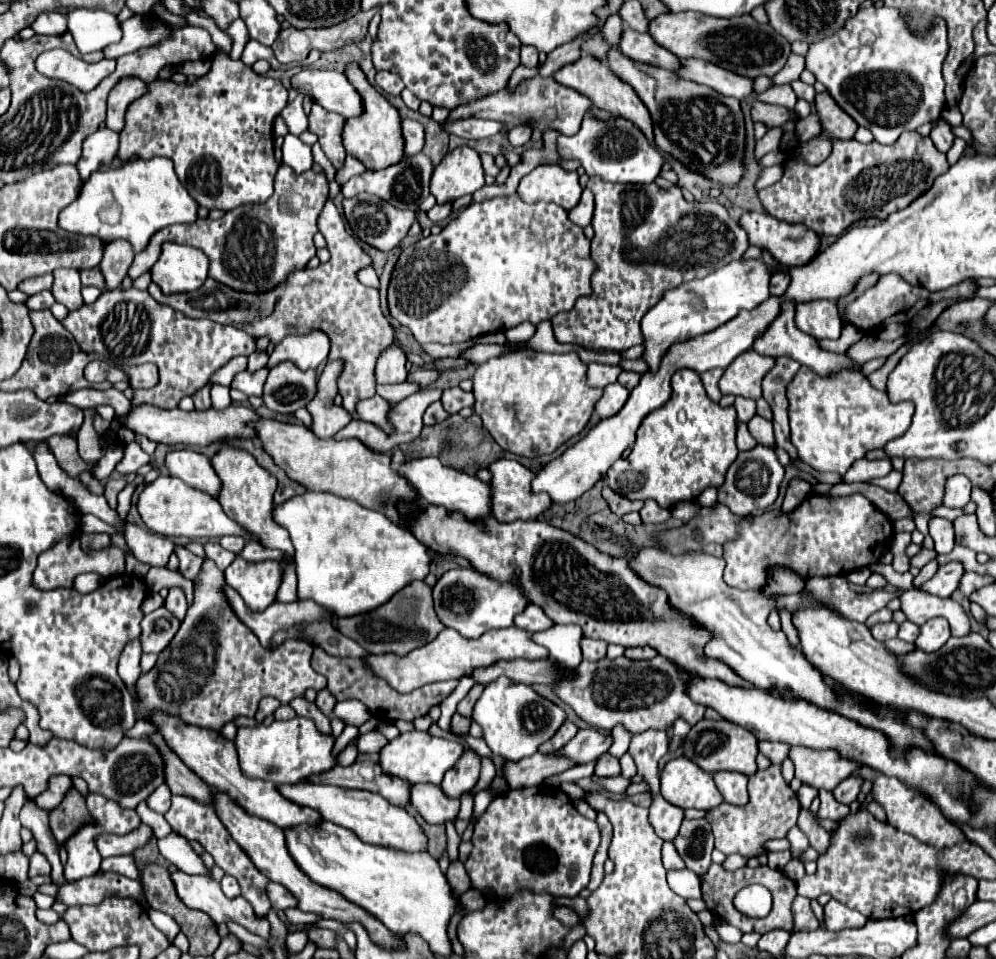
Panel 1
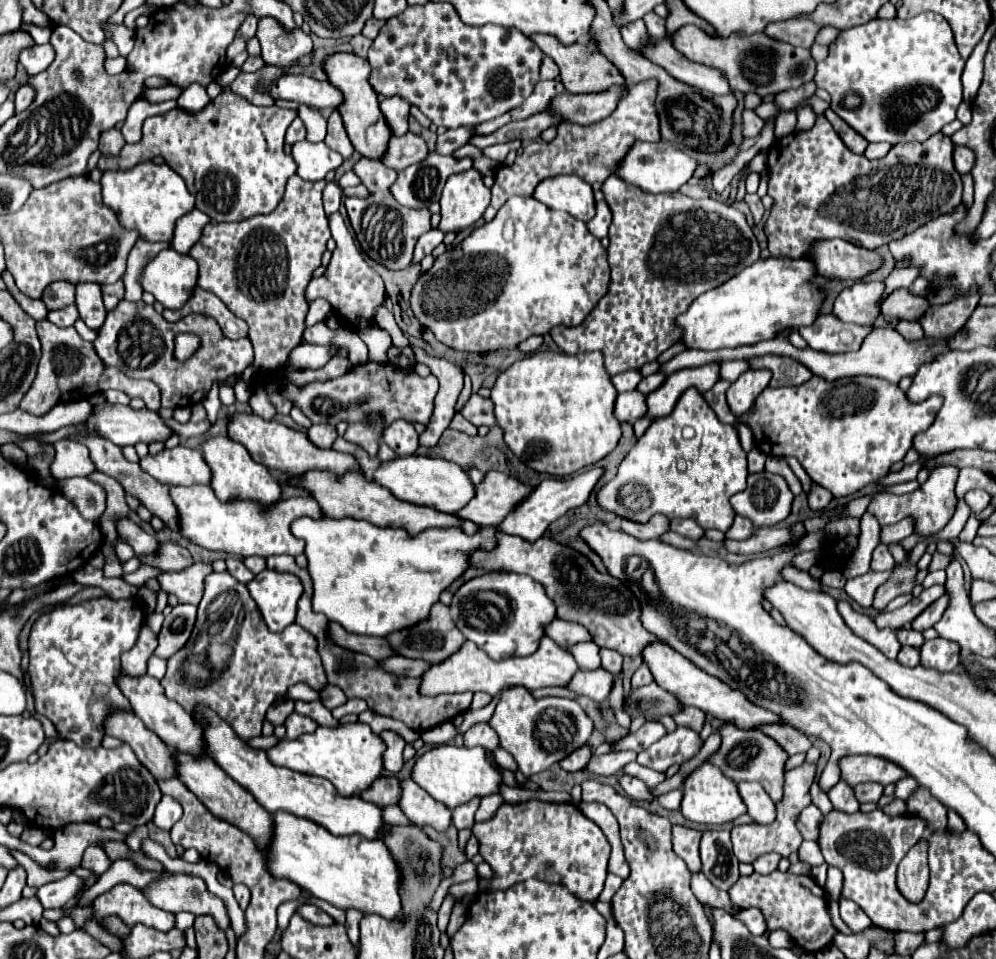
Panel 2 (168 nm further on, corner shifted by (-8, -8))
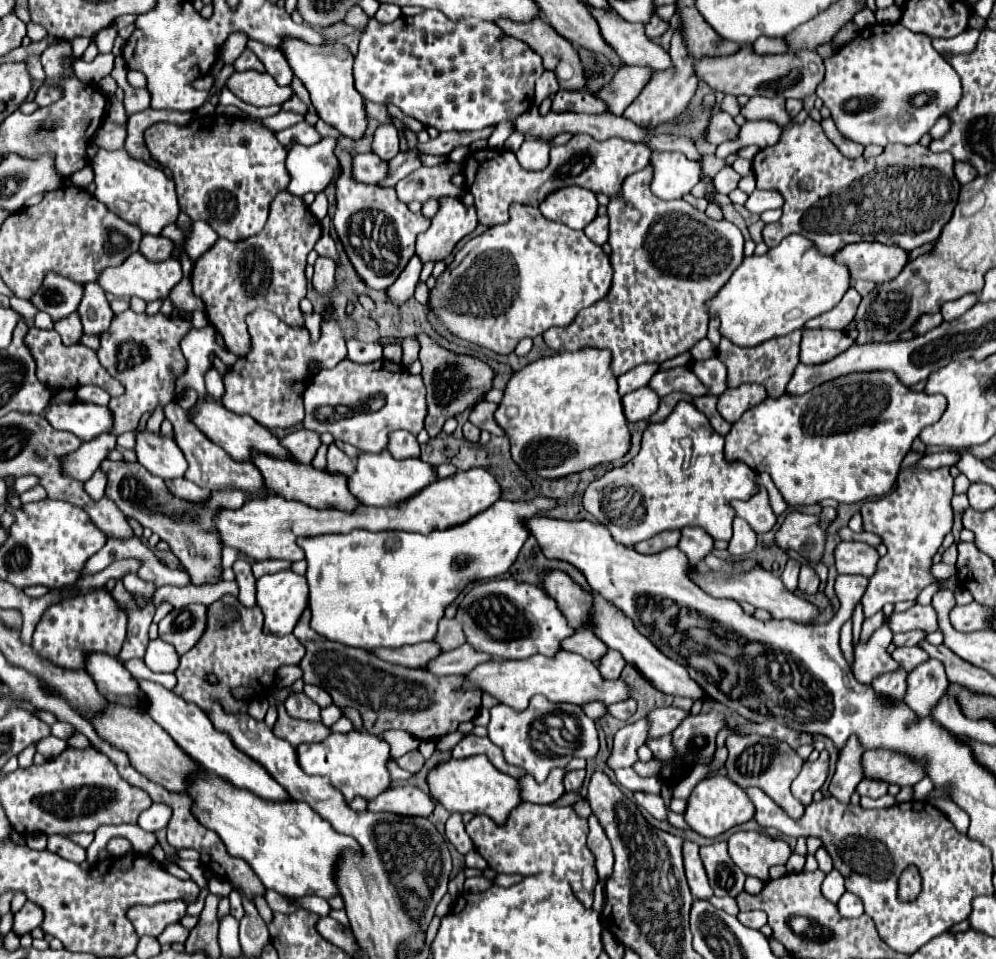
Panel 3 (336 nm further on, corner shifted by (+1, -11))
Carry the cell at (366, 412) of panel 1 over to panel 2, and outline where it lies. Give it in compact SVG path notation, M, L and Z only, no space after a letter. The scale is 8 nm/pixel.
M397 420L383 432L383 442L397 456L409 456L409 454L415 454L415 450L419 448L419 434L409 422Z

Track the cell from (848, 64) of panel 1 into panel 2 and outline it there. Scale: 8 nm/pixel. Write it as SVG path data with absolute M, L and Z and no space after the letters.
M923 12L915 18L881 20L873 18L863 26L843 30L829 46L829 56L817 64L815 84L831 94L831 110L869 142L913 142L927 140L955 120L963 100L961 74L965 60L957 52L951 26L935 12Z

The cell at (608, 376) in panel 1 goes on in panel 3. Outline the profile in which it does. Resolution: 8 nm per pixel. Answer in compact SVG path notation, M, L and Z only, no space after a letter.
M638 365L638 369L632 369L630 373L624 373L618 377L618 393L626 395L630 391L636 391L640 387L646 387L646 381L658 371L658 365Z

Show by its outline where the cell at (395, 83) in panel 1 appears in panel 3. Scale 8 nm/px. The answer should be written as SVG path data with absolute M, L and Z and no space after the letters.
M392 123L378 125L378 129L374 133L372 151L378 153L378 157L384 157L386 161L390 161L390 159L394 159L398 155L398 151L400 151L400 135L398 135L398 129Z

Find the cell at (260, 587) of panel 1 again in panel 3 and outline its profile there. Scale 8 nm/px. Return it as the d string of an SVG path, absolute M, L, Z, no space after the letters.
M278 571L256 581L256 605L264 613L264 631L270 635L292 633L298 617L308 605L306 577Z

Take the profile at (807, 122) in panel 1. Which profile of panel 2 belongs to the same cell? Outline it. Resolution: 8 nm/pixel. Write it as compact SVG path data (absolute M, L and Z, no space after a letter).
M823 114L817 116L811 130L791 132L785 138L775 140L767 152L767 194L775 200L769 220L765 222L771 256L803 258L809 254L813 242L833 238L855 242L865 248L879 248L915 232L919 226L927 224L929 218L951 214L951 210L961 204L963 192L961 176L953 166L953 148L955 144L951 138L935 134L927 142L901 142L899 146L893 146L885 158L867 160L865 156L847 150Z

